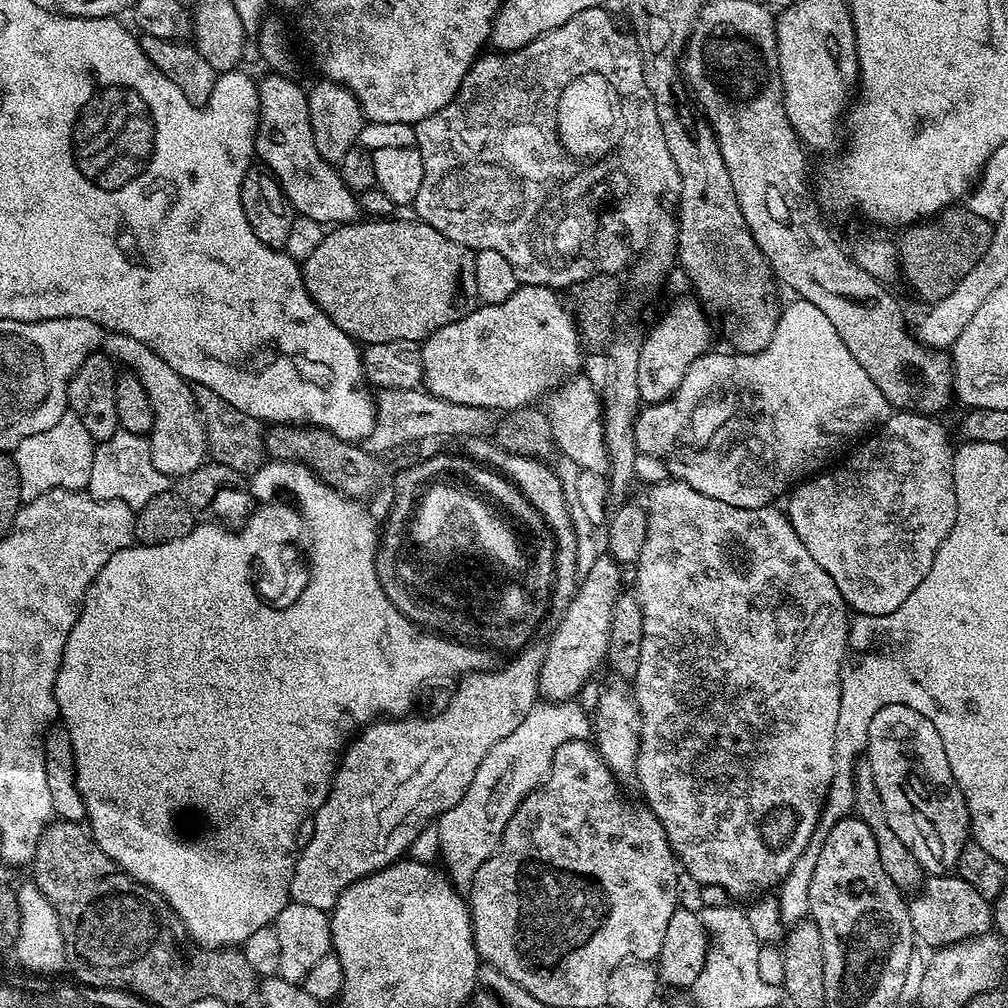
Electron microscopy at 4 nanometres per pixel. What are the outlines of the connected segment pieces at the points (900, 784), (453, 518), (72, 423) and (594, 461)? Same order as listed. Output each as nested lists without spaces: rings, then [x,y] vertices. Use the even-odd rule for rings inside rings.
[[[882,706],[882,710],[874,714],[874,722],[870,722],[866,763],[874,770],[874,782],[878,782],[878,794],[882,794],[890,830],[910,846],[925,873],[933,876],[951,873],[959,865],[964,845],[970,840],[968,807],[962,790],[958,790],[958,782],[950,770],[942,738],[938,738],[938,730],[934,730],[934,722],[910,706]]]
[[[450,459],[440,476],[432,476],[432,488],[428,488],[428,492],[424,492],[424,488],[416,488],[416,492],[408,488],[408,492],[404,492],[404,484],[400,484],[400,488],[390,488],[392,509],[388,512],[388,525],[382,528],[376,569],[386,598],[417,625],[488,648],[520,650],[529,639],[525,636],[488,636],[488,620],[508,620],[508,628],[512,628],[512,620],[516,620],[524,632],[535,633],[539,629],[540,619],[552,596],[552,575],[558,571],[556,538],[544,515],[507,475],[502,474],[496,480],[501,473],[492,466],[486,466],[480,472],[483,467],[484,464],[479,463],[472,472],[460,476],[460,468],[456,468]],[[456,480],[460,480],[464,492],[456,488]],[[468,564],[472,564],[472,592],[468,592]]]
[[[71,410],[64,412],[56,425],[50,426],[50,430],[22,438],[14,450],[21,501],[33,500],[55,488],[65,488],[71,492],[87,489],[96,446],[97,441],[92,440],[86,426],[82,426],[82,418]]]
[[[573,375],[565,379],[547,397],[546,415],[552,427],[552,439],[556,441],[559,455],[573,460],[577,469],[589,468],[595,472],[607,473],[610,468],[608,446],[604,441],[604,418],[602,415],[602,396],[592,385],[588,376]]]

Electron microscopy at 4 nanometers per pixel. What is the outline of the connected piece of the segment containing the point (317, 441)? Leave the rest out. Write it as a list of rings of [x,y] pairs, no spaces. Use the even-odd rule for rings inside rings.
[[[273,424],[266,432],[266,452],[274,460],[292,460],[296,464],[305,464],[312,469],[325,484],[331,484],[333,488],[345,494],[360,494],[364,492],[380,476],[380,464],[373,453],[368,452],[359,443],[351,440],[339,440],[333,432],[327,432],[324,428],[311,426],[297,426],[295,424]]]

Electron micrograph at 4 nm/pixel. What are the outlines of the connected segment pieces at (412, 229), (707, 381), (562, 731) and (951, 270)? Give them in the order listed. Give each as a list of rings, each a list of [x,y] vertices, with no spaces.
[[[411,218],[412,220],[396,219],[356,220],[351,224],[333,227],[322,238],[322,246],[318,246],[318,250],[314,250],[314,254],[310,254],[310,258],[302,261],[304,284],[308,287],[308,293],[315,299],[316,305],[331,318],[334,326],[338,326],[347,336],[352,337],[353,340],[364,346],[378,342],[398,342],[399,340],[423,342],[434,330],[438,330],[441,324],[461,320],[463,316],[473,312],[478,306],[477,279],[474,278],[476,252],[458,242],[450,242],[450,238],[446,238],[446,234],[434,230],[434,226],[423,224],[419,218]]]
[[[799,298],[793,299],[793,301],[793,304],[785,303],[783,305],[774,330],[774,338],[770,338],[768,345],[760,352],[737,352],[735,350],[715,352],[715,350],[709,350],[692,363],[690,370],[686,370],[678,390],[671,393],[668,399],[658,400],[656,404],[641,407],[640,415],[636,417],[637,449],[641,453],[652,455],[663,462],[667,471],[668,468],[672,471],[669,473],[675,479],[694,486],[694,490],[706,494],[708,498],[718,498],[718,502],[727,502],[730,506],[767,508],[776,502],[780,495],[783,497],[797,482],[803,481],[809,474],[823,469],[827,465],[824,463],[843,444],[850,443],[855,436],[863,437],[873,426],[883,424],[892,415],[894,409],[885,399],[882,390],[878,390],[878,386],[874,386],[870,374],[866,374],[866,370],[862,370],[862,366],[858,366],[854,354],[850,354],[850,350],[846,350],[846,342],[842,342],[842,338],[838,338],[838,330],[834,330],[830,318],[826,318],[826,314],[822,314],[822,310],[818,310],[818,306],[814,306],[814,302],[806,302]]]
[[[575,699],[537,702],[512,733],[490,746],[490,754],[482,758],[482,766],[478,766],[478,774],[474,774],[474,782],[470,782],[466,794],[438,817],[439,859],[448,863],[446,875],[457,888],[472,887],[478,866],[496,852],[514,810],[550,774],[558,746],[562,742],[589,739],[589,713],[587,716],[583,706],[576,703],[580,702]]]
[[[953,206],[926,220],[905,227],[899,233],[898,253],[903,283],[908,283],[922,299],[935,302],[946,298],[986,254],[993,221],[978,217],[967,206]]]

